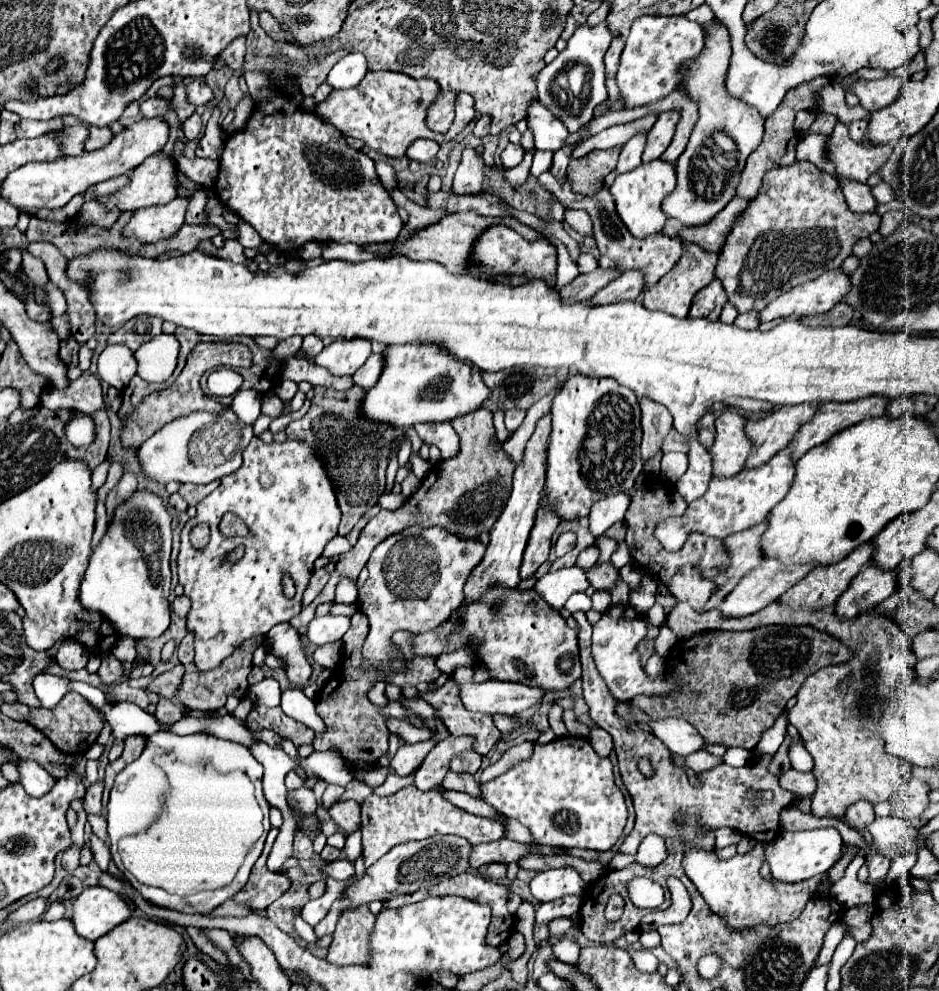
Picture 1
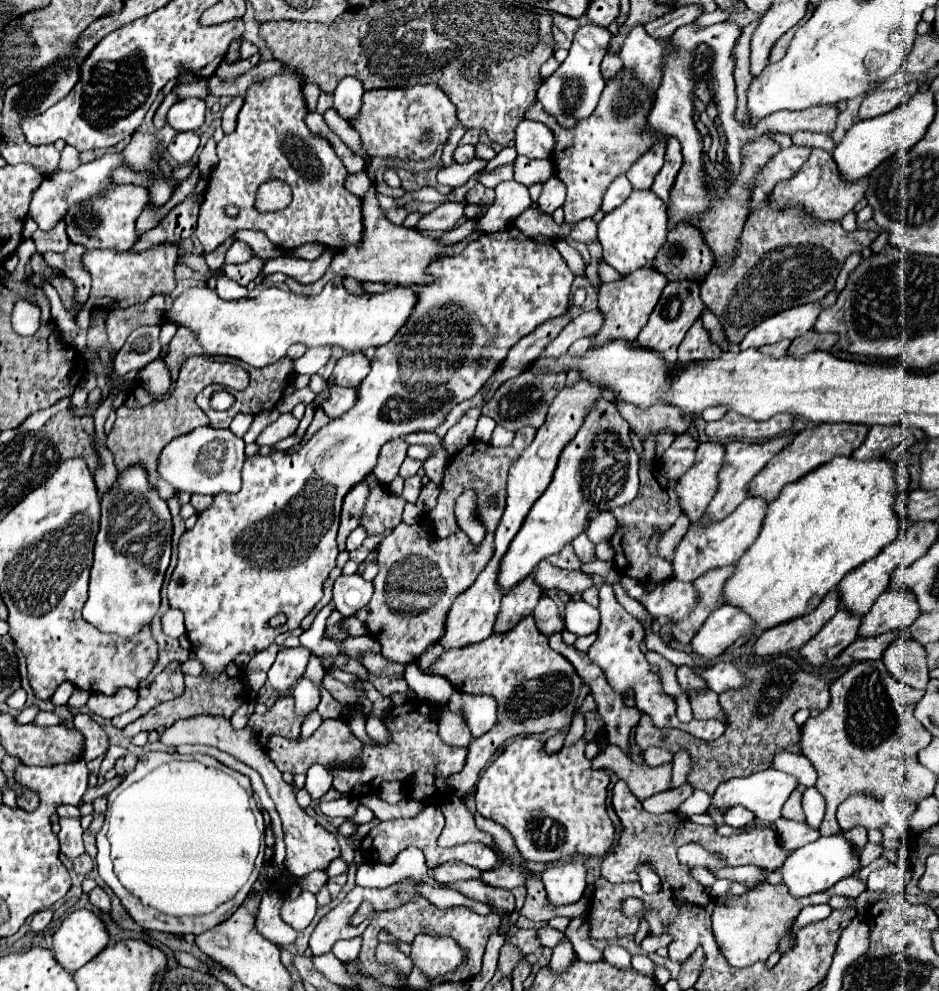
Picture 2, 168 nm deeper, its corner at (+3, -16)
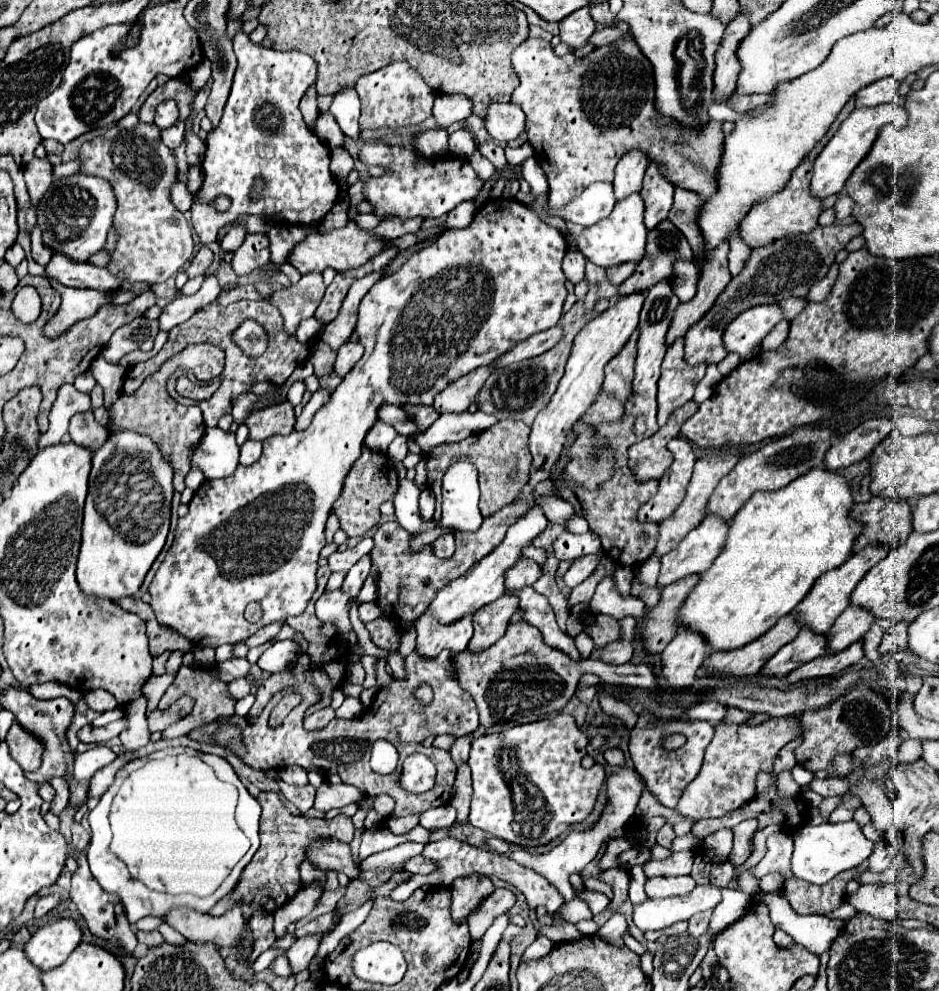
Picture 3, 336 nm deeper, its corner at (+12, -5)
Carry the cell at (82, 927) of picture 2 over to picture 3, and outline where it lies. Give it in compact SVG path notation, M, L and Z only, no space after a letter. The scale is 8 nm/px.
M61 919L41 927L23 947L27 959L41 971L59 967L81 943L81 929L73 919Z

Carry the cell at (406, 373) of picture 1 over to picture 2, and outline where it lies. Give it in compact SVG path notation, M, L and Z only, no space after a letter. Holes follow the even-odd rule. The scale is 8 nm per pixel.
M508 224L506 230L496 232L496 234L484 234L478 240L470 242L458 256L450 256L450 258L442 258L438 262L434 262L428 272L434 276L432 284L426 286L418 286L418 304L410 316L410 320L402 326L402 330L396 334L396 338L378 348L376 356L372 360L372 370L370 374L362 380L362 384L358 386L358 400L356 404L342 414L340 418L334 418L330 424L326 424L324 428L320 428L308 442L306 446L302 446L300 450L296 450L294 454L286 454L286 452L272 452L270 456L252 456L244 462L244 482L242 482L242 490L238 494L218 494L214 496L214 504L204 510L202 514L198 514L198 522L192 530L186 530L184 536L180 538L178 544L178 564L174 568L174 574L170 578L168 584L168 600L172 608L180 608L186 616L186 634L192 642L192 654L196 656L196 660L202 662L204 666L204 674L206 676L220 676L220 672L228 666L228 662L232 662L238 654L258 654L262 650L266 650L274 638L282 632L294 630L300 626L302 618L314 608L314 604L322 598L322 584L328 578L328 574L336 568L336 556L338 556L338 546L336 546L336 534L338 534L338 522L340 522L340 508L342 508L342 500L346 496L346 492L358 484L360 480L364 480L364 476L368 476L372 472L372 468L378 462L378 454L380 448L396 438L404 438L412 432L434 432L438 426L442 426L446 414L460 404L462 400L472 398L488 380L488 376L492 374L492 370L496 368L498 362L502 362L508 354L508 350L526 334L530 334L538 324L562 314L568 308L568 294L570 294L570 284L574 280L574 274L570 272L566 260L560 256L560 252L554 246L544 246L544 244L536 244L532 238L524 236L514 224ZM438 298L438 300L436 300ZM476 358L482 358L482 364L474 364ZM284 612L288 616L288 622L280 628L272 628L268 622L272 616Z

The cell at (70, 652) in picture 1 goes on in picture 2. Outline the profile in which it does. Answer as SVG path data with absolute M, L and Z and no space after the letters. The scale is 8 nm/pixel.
M60 684L60 686L56 688L56 692L54 692L54 696L52 696L50 700L52 700L56 706L64 706L64 704L68 702L72 690L74 690L72 684Z

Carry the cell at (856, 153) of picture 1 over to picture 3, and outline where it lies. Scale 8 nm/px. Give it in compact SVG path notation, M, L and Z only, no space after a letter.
M805 159L791 175L789 183L783 187L783 191L775 193L771 199L757 203L749 215L741 221L739 225L739 237L741 241L751 247L765 247L771 245L773 241L787 237L787 235L797 235L797 233L809 233L817 227L817 217L821 215L821 199L815 199L809 195L809 181L811 181L811 169L813 163Z

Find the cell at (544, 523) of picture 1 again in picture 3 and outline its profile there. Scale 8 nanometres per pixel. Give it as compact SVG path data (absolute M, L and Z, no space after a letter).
M503 595L499 601L493 601L493 603L481 607L473 615L475 633L473 633L467 649L471 653L479 653L479 651L489 649L489 645L493 645L497 639L501 639L501 635L505 635L511 615L517 611L517 603L519 603L517 597Z

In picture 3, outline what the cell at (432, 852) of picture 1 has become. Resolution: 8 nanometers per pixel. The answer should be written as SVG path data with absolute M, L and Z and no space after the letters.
M307 935L307 937L299 937L291 949L287 951L287 959L289 959L289 965L291 965L291 971L293 975L301 973L303 969L309 967L311 959L315 957L317 953L317 947L319 947L319 941L321 941L323 935Z

